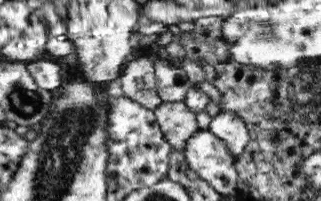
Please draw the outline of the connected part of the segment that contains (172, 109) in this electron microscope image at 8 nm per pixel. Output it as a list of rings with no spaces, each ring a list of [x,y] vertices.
[[[163,101],[153,112],[165,141],[174,151],[183,150],[188,138],[199,131],[196,114],[183,101]]]

